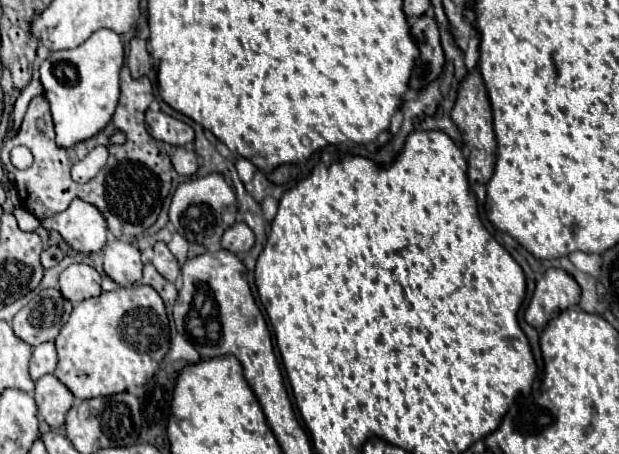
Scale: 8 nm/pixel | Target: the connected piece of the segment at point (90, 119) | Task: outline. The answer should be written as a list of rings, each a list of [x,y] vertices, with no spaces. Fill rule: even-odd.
[[[96,30],[84,44],[72,50],[50,52],[40,64],[40,80],[50,100],[56,126],[56,142],[68,148],[80,140],[98,134],[112,118],[118,104],[118,74],[124,64],[124,44],[114,30]]]

